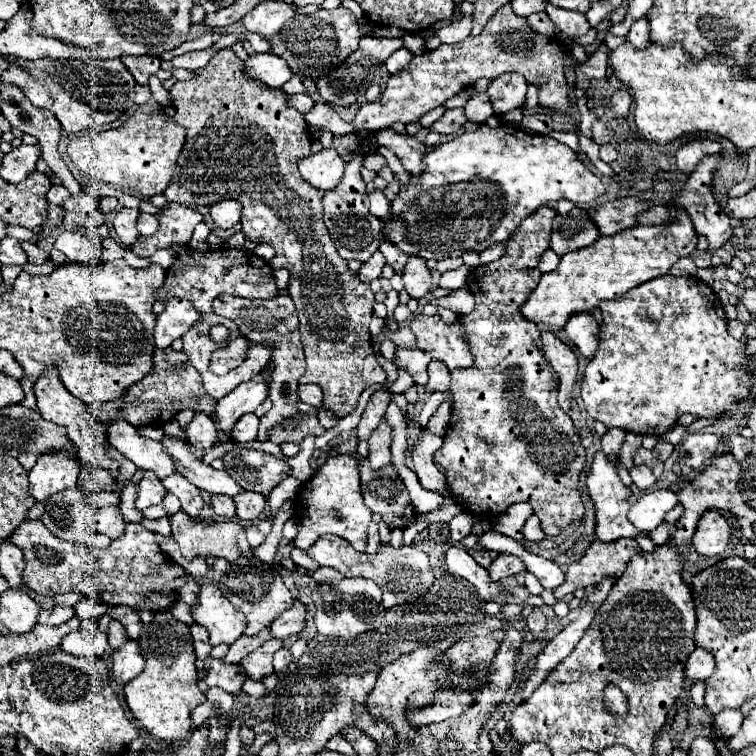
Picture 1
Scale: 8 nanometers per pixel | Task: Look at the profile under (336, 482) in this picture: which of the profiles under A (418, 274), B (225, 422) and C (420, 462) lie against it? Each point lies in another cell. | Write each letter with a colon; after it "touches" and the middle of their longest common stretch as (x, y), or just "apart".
A: apart
B: apart
C: apart

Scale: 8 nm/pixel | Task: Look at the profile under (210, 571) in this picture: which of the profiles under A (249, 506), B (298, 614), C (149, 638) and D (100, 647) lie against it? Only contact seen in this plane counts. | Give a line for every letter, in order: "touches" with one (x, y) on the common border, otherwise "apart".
A: apart
B: touches (281, 612)
C: apart
D: apart

